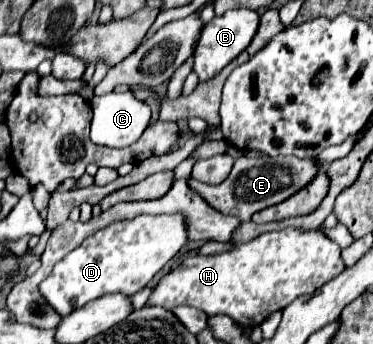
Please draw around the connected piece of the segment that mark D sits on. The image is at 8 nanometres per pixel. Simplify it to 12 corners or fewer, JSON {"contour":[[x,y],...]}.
{"contour":[[181,214],[111,222],[39,288],[61,316],[145,288],[187,244]]}

